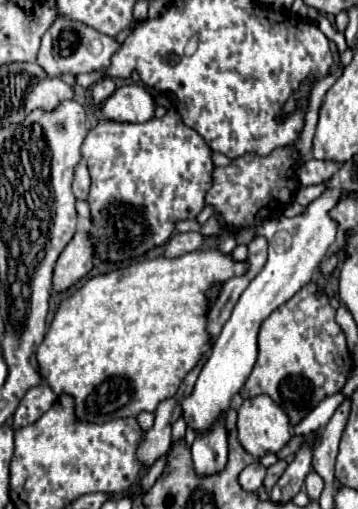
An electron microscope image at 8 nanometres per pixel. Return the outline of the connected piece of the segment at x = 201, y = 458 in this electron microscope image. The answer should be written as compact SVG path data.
M220 418L204 436L198 436L192 444L192 466L198 476L220 474L228 462L228 440L224 430L224 418Z

